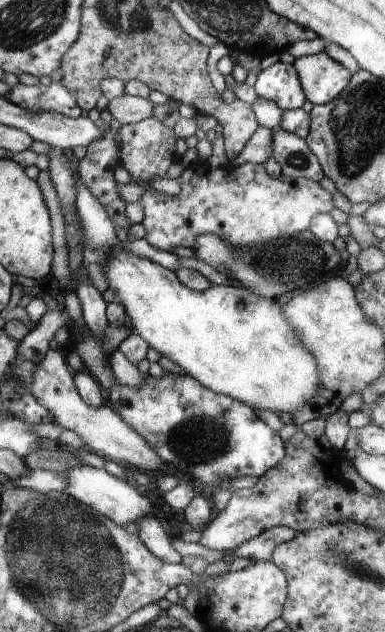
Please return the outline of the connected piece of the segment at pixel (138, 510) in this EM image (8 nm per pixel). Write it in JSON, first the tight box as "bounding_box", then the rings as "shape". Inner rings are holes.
{"bounding_box":[64,466,153,525],"shape":[[[75,466],[64,472],[68,476],[66,492],[78,499],[79,502],[86,503],[93,510],[100,511],[107,518],[114,520],[119,525],[138,524],[142,517],[153,517],[153,504],[151,500],[137,491],[134,485],[127,481],[109,474],[104,468],[96,469],[88,466]]]}

